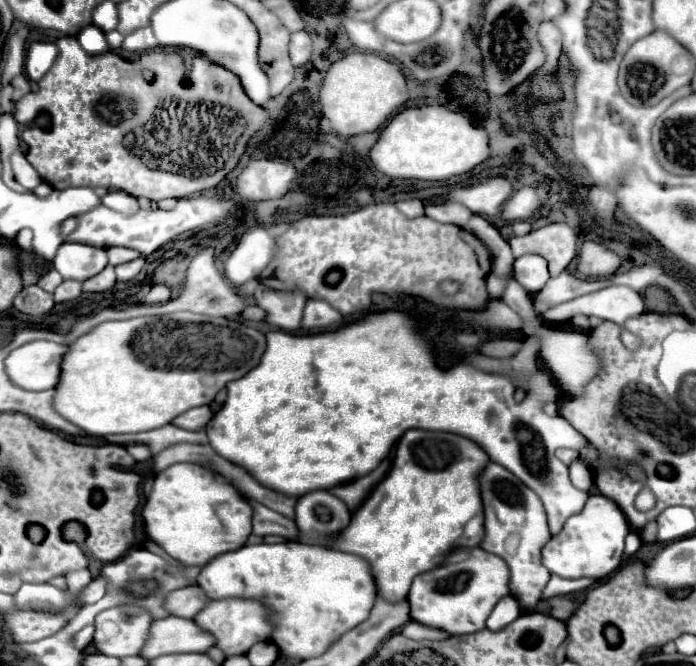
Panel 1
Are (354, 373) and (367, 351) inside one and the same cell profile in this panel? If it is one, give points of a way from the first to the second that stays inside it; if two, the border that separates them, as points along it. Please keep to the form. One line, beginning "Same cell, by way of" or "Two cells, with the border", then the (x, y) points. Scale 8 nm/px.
Same cell, by way of (364, 374)

